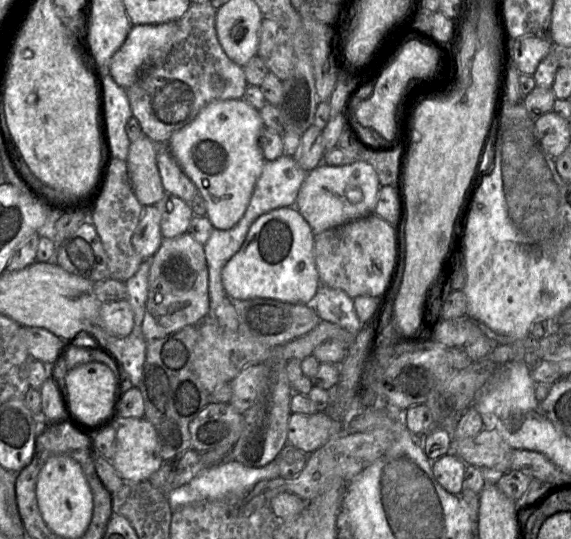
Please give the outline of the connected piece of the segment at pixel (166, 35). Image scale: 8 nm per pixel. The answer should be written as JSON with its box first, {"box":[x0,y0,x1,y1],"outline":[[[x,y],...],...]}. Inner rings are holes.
{"box":[109,21,177,89],"outline":[[[177,21],[161,24],[133,25],[121,47],[112,56],[109,74],[124,89],[128,89],[142,71],[161,65],[169,55],[177,31]]]}

